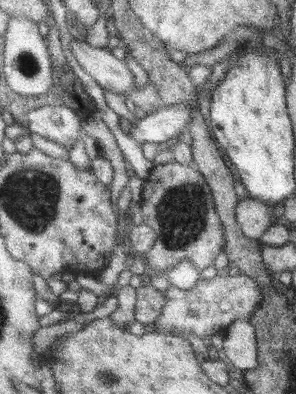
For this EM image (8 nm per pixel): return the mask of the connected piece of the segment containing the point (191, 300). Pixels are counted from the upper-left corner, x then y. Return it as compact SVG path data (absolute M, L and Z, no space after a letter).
M244 274L226 277L216 275L211 279L200 277L191 290L169 287L163 295L165 304L153 327L162 333L176 333L183 337L191 333L201 339L220 333L236 320L250 321L252 312L260 308L262 302L262 291L258 289L256 281Z

